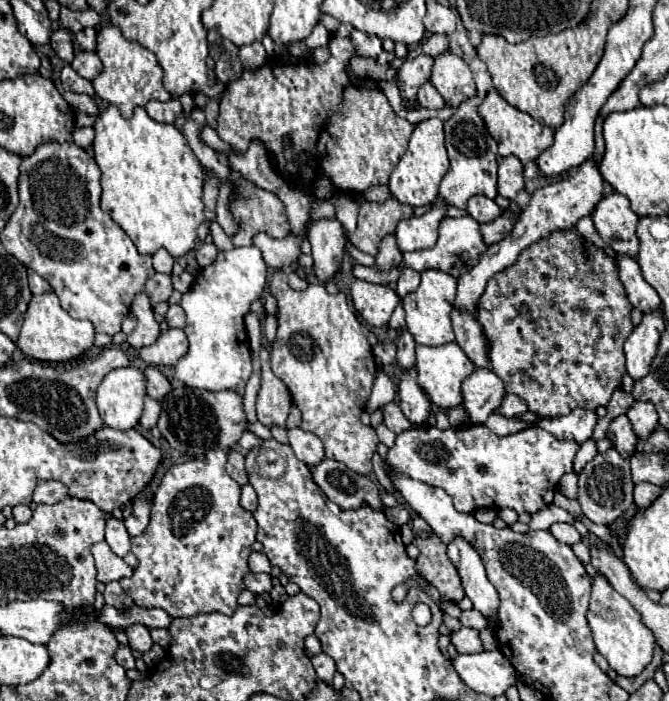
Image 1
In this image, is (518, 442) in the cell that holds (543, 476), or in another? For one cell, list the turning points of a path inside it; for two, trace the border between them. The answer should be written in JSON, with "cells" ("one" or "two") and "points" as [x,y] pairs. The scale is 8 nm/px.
{"cells":"one","points":[[534,479],[525,472]]}

